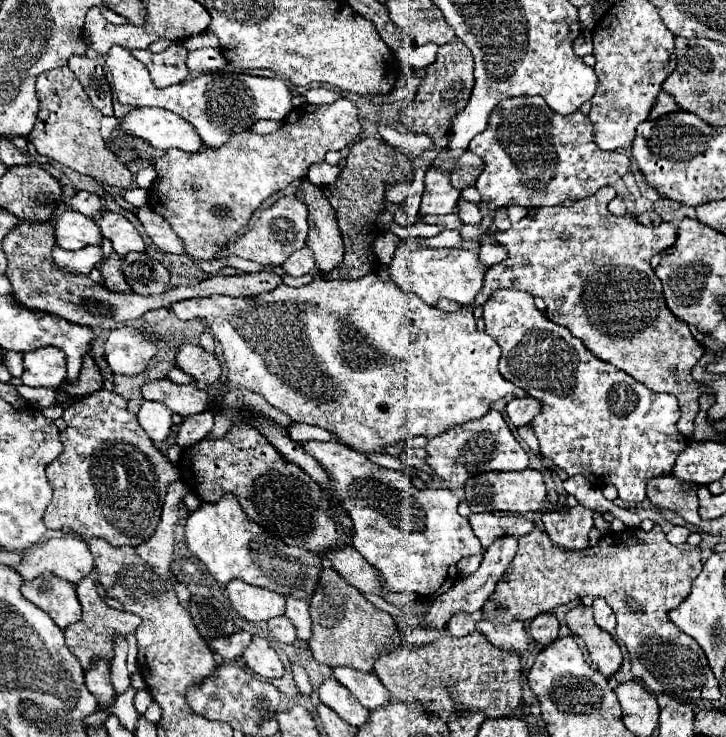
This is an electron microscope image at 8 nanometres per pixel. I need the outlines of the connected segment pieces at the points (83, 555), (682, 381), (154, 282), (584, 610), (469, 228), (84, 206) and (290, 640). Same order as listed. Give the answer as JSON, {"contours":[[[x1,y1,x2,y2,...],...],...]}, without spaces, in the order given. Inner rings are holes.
{"contours":[[[61,536,31,546,23,552,23,558,23,564,15,568,23,580,33,580,43,572,53,572,75,584,95,568,95,558,81,536]],[[605,186,605,188,601,188,599,192,595,192,593,196,585,198,585,200,577,200,577,202,573,202,571,206,563,206,563,208,531,208,529,214,527,214,523,220,519,220,517,224,513,224,509,230,499,232,499,244,507,250,507,258,505,258,503,262,499,262,499,264,493,264,493,266,485,272,485,282,483,282,483,288,481,288,479,296,477,296,477,304,475,304,475,306,485,304,487,298,489,298,495,290,503,290,503,288,507,288,507,290,523,290,523,292,529,292,531,296,543,298,545,304,547,304,547,318,553,320,555,324,561,324,561,326,569,328,569,330,573,332,573,336,577,336,597,358,601,358,601,360,605,360,605,362,617,366,619,370,627,372,629,376,633,376,637,382,643,382,643,384,645,384,649,390,653,390,653,392,667,392,667,394,673,394,673,396,679,400,679,408,681,408,681,418,679,418,679,422,677,422,677,428,679,428,679,432,681,432,683,436,693,436,693,420,695,420,695,414,697,414,697,410,699,410,697,398,699,398,703,392,709,392,709,388,699,386,699,384,691,378,691,368,699,362,699,358,701,358,701,354,703,354,703,346,693,338,689,326,687,326,683,320,675,318,675,316,671,314,671,310,667,308,665,296,663,296,661,280,655,276,655,272,653,272,653,268,651,268,651,264,649,264,649,260,651,260,655,254,659,254,659,252,663,252,665,248,669,248,669,246,675,244,675,236,677,236,677,234,675,234,675,226,671,226,671,224,667,224,667,222,661,222,659,226,643,226,643,224,637,222,637,218,631,216,631,214,615,216,615,214,611,214,611,212,607,210,607,204,609,204,613,198,615,198,615,190,613,190,611,186]],[[127,254,123,258,123,274,131,290,137,294,163,294,169,290,169,272,161,262,147,254]],[[579,604,565,614,565,622,575,636,579,636,603,676,611,676,621,666,621,650,609,632,603,632,595,620,591,608]],[[491,214,485,216,480,224,463,224,460,228,461,236,464,240,477,240,480,241,485,233,489,231,492,224,493,216]],[[77,192,71,200,71,206,73,206,73,210,79,210,81,214,85,214,89,218,97,216,103,210,101,198,97,194,91,194,91,192]],[[275,616,267,624,269,624,269,630,273,632,277,642,283,642,283,644,295,644,297,642,295,626,287,616]]]}

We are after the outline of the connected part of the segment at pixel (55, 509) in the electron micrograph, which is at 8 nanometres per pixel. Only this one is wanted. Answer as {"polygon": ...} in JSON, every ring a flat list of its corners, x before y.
{"polygon":[[101,388,89,396,73,398,63,412,63,420,67,424,61,432,63,452,47,466,47,480,53,486,53,500,45,510,47,528,71,528,85,538,103,538,113,546,139,546,139,542,145,542,155,532,167,488,171,482,181,480,179,468,147,440,147,434,135,420,135,412,115,392]]}

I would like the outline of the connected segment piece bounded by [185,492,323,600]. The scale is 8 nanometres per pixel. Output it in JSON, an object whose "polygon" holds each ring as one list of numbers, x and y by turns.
{"polygon":[[229,492,215,504,201,502,199,508,187,516,185,542,219,584,241,578,247,584,271,588,275,592,281,592,283,596,291,594,309,600,323,568,323,562,317,554,287,546,283,544,283,540,271,536,261,526,251,522,243,512,239,500]]}

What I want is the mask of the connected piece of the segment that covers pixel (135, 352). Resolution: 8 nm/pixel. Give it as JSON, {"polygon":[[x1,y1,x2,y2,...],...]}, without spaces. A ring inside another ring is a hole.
{"polygon":[[131,328,111,330,105,342,105,358,113,374,137,376,147,370,149,360,157,354,157,346,145,340,145,334]]}

